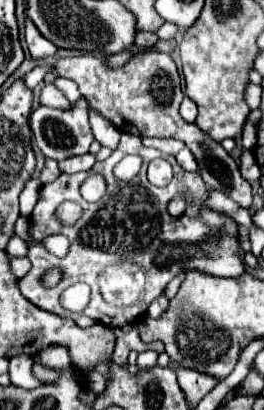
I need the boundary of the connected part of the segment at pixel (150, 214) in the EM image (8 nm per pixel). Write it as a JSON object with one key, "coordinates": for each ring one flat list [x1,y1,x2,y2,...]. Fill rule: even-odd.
{"coordinates":[[122,133,118,149,104,161,106,193,100,201,88,203,82,199,80,187,76,187,76,183,80,181,82,185,86,175,60,175,54,183,42,187,40,201,30,215,30,229,32,237,36,239,36,245,32,245,28,251,32,269,26,277,18,281,22,295,30,303,72,321,76,321,80,315,88,315,106,327,124,327,142,319,146,315,148,305,156,297,160,297,168,281,180,273,200,271,214,277,244,275,244,263,238,253,238,223,232,217,218,213,208,205,210,187,202,181,198,173,184,171,174,157,170,157,174,165,174,179,168,183,168,187,150,185,150,181,146,179,146,167,152,159,156,159,156,155,160,153,156,149,144,147,140,137],[124,155,142,157,142,169,130,181,118,181,112,175,114,165],[178,193,186,193,188,209,182,217,172,219,166,211,166,205],[64,201,74,201,82,207,82,217,74,225,64,225,60,219,56,219,56,209],[54,233,66,235,72,243,70,253,64,259,56,259,46,249,40,249,42,241],[72,249,76,249,76,253,72,253],[54,267,58,267,64,273,64,279,54,289,46,289,42,285,42,277,48,269],[78,281,90,285,92,297,82,313,72,313,60,307,60,295,66,287]]}

